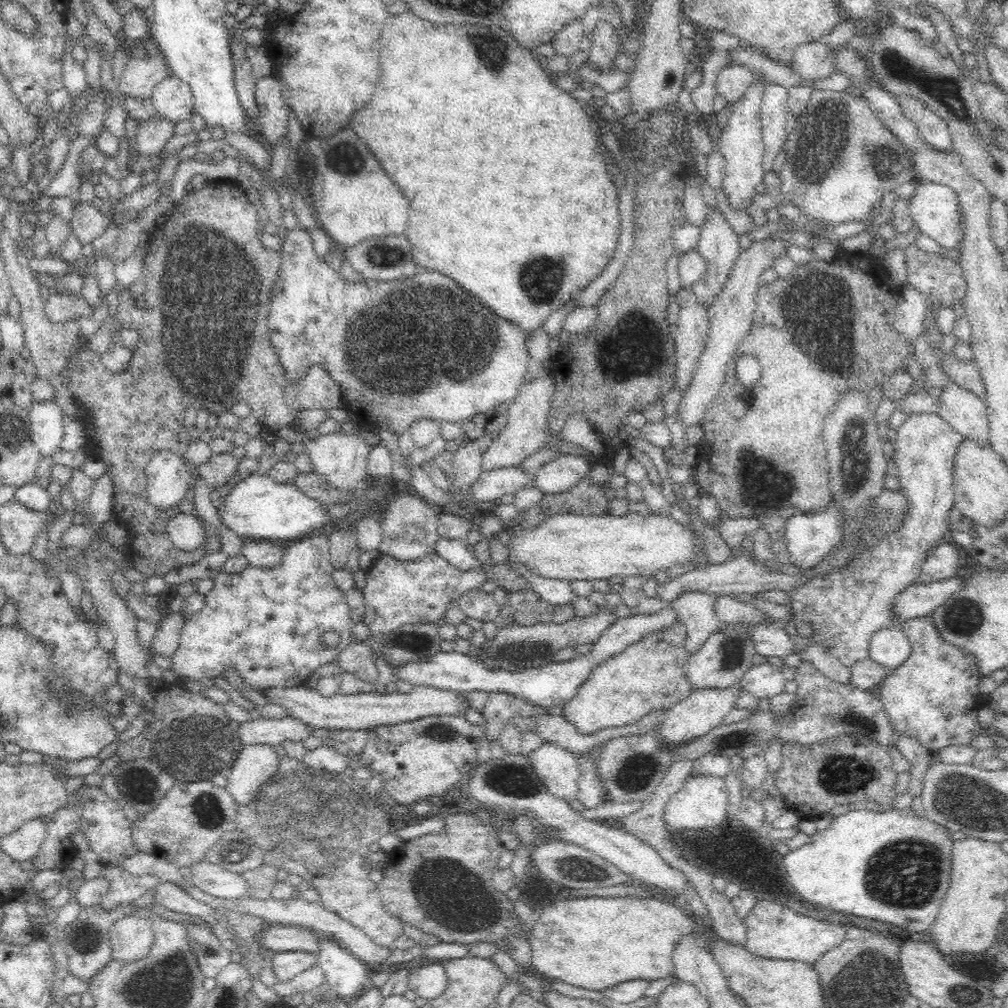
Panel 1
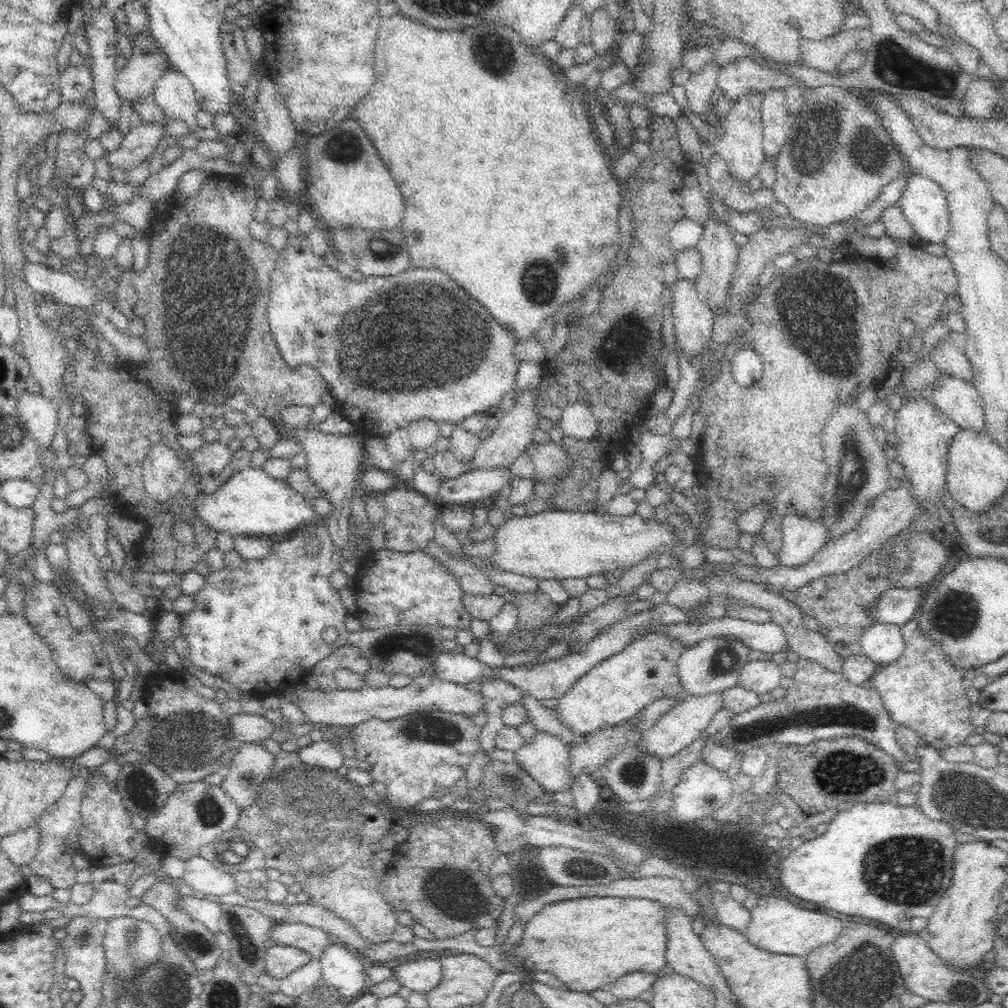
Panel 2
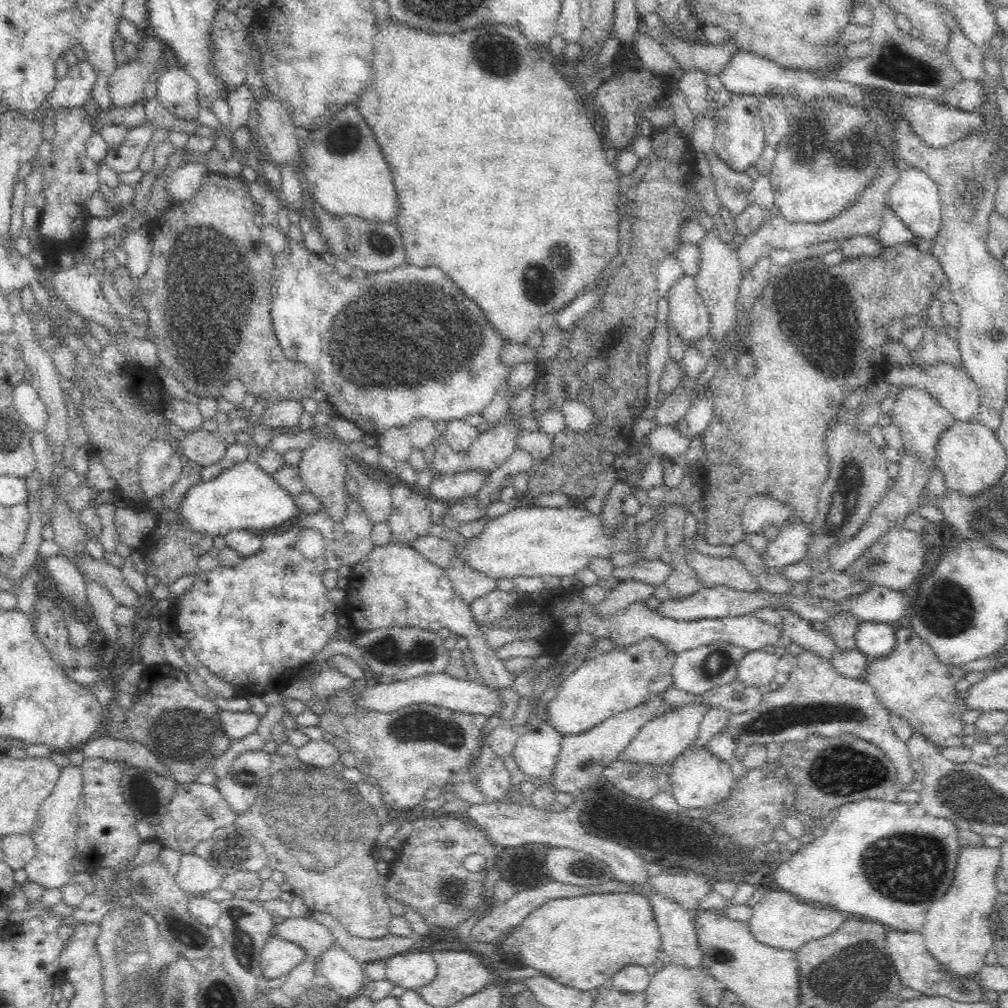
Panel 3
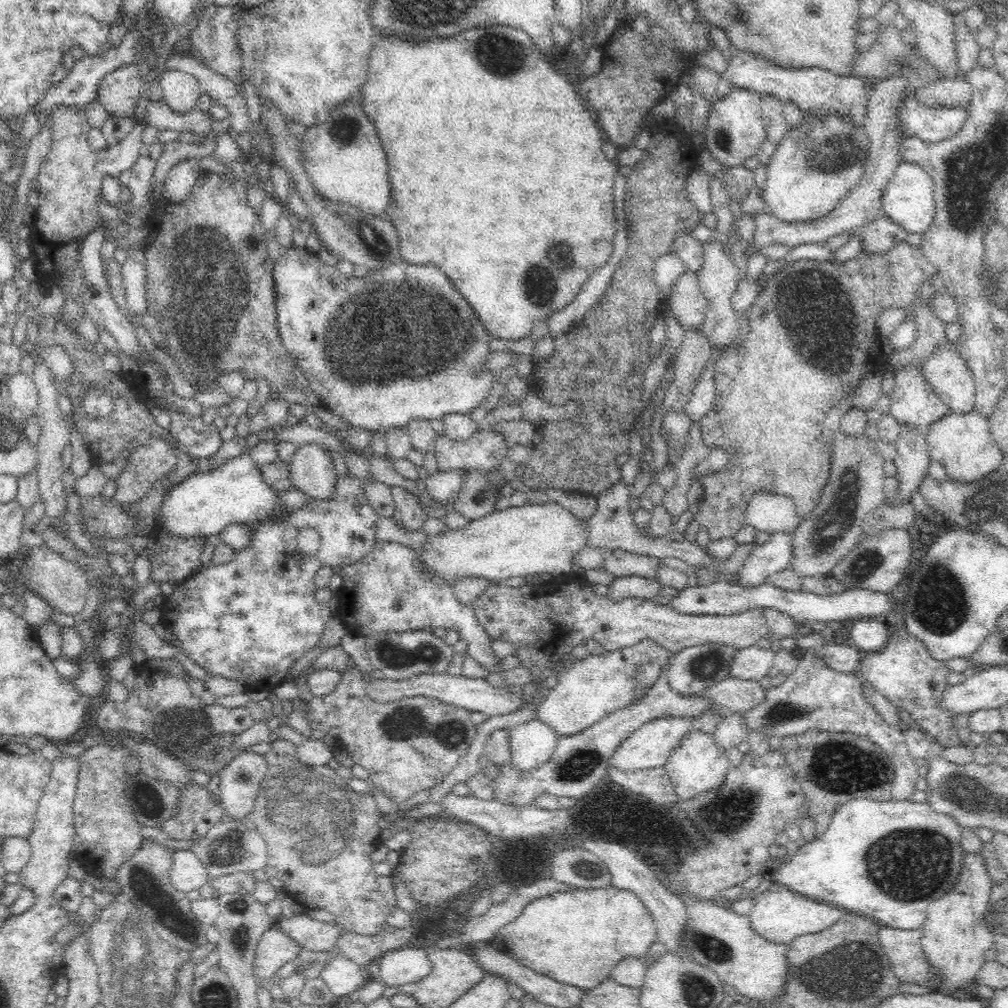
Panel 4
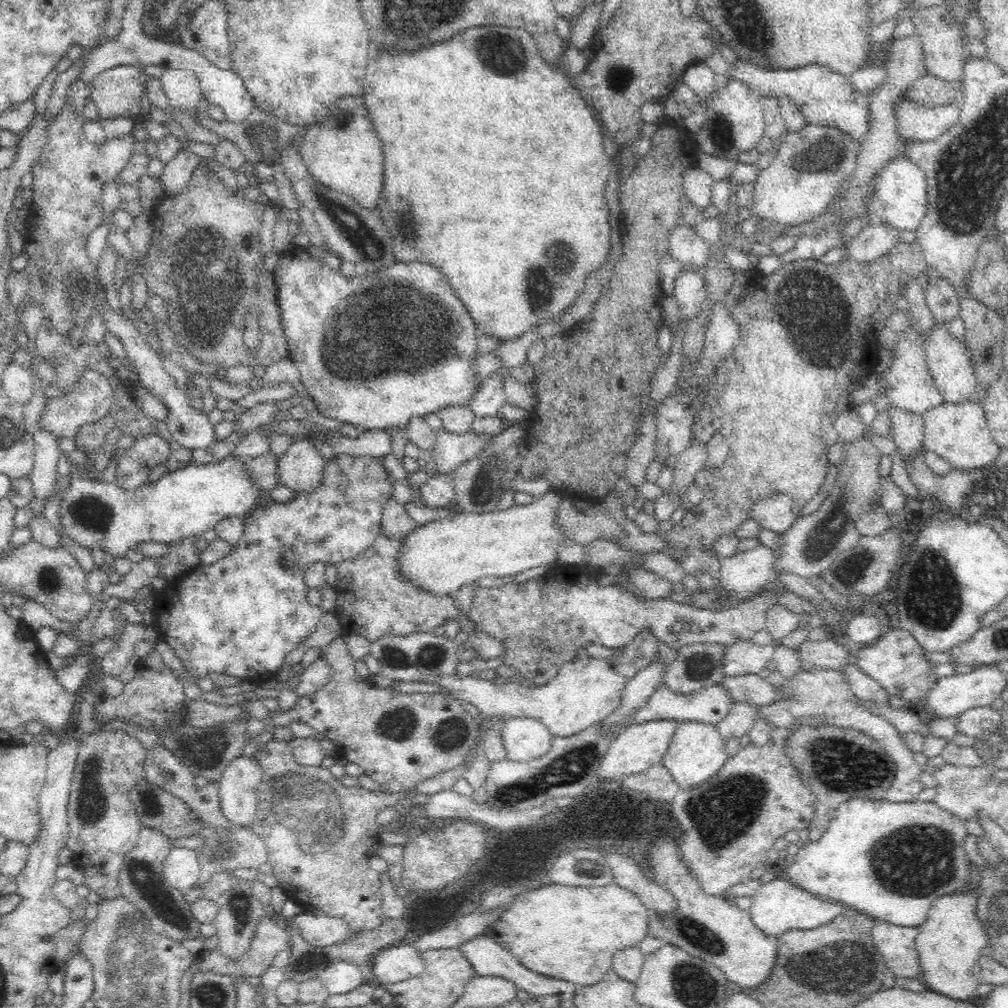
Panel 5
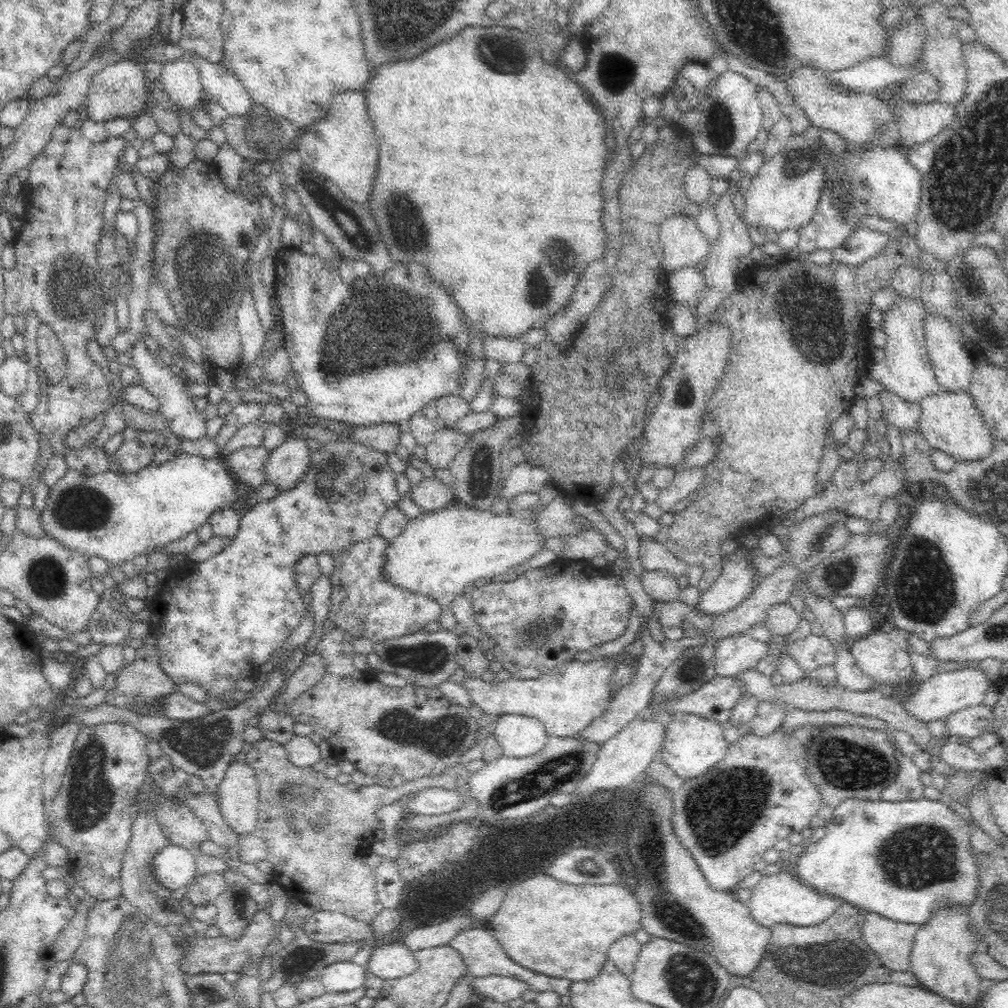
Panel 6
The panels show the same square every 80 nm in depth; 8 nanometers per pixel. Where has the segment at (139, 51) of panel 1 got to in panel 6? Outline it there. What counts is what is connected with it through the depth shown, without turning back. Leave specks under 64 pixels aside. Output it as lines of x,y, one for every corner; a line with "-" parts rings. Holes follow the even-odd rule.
122,59
106,65
92,76
89,82
86,104
82,107
83,111
86,111
83,115
94,122
101,123
116,117
134,120
145,111
149,98
150,94
148,94
145,76
142,72
142,64

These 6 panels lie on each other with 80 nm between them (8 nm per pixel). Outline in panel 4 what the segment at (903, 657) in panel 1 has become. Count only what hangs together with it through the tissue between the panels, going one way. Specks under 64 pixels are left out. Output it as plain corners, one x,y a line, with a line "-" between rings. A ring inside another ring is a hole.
878,619
854,620
850,645
863,654
882,650
889,641
892,629

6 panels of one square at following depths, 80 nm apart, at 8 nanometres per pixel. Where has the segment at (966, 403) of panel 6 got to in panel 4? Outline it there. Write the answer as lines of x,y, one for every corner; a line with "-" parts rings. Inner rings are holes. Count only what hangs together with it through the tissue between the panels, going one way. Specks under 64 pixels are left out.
976,408
965,415
950,411
941,419
930,428
930,434
925,440
929,446
931,460
936,460
945,468
946,478
971,485
998,472
1005,454
992,437
989,421
982,417

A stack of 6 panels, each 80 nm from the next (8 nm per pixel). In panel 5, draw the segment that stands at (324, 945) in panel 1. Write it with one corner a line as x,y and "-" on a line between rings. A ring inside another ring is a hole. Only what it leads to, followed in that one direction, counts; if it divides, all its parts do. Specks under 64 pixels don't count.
336,960
326,966
319,974
331,995
352,992
355,988
366,984
361,967
348,960

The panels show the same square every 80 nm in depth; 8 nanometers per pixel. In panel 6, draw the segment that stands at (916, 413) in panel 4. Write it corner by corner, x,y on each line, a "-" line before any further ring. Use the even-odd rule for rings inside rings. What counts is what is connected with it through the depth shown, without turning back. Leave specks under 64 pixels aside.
901,297
898,304
894,304
888,312
884,313
882,328
884,328
885,335
888,336
884,349
885,360
882,364
874,363
867,369
867,376
880,382
886,392
894,393
906,403
920,406
926,397
940,392
925,346
923,325
926,316
923,304
915,302
914,299

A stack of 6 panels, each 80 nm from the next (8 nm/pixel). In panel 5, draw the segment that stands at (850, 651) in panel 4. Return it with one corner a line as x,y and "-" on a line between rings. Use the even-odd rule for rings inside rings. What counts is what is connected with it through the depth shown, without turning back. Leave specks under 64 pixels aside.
834,638
816,642
806,639
796,649
801,660
801,667
808,670
826,668
840,671
847,664
855,663
855,657
850,653
850,649

